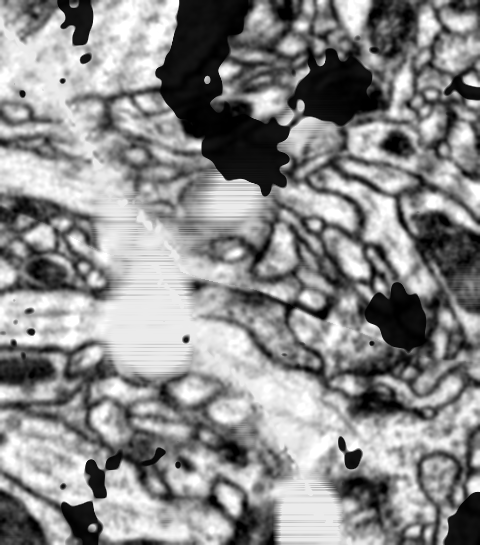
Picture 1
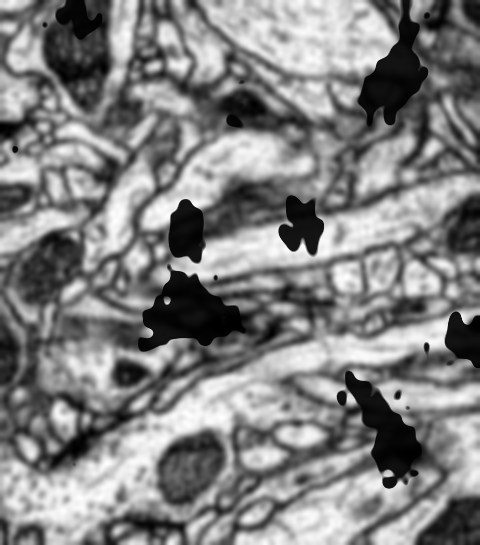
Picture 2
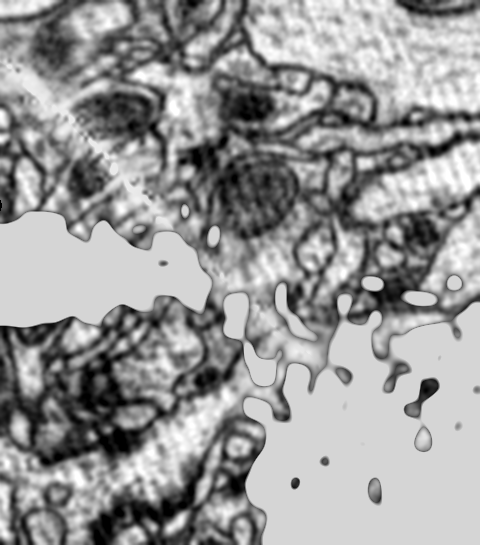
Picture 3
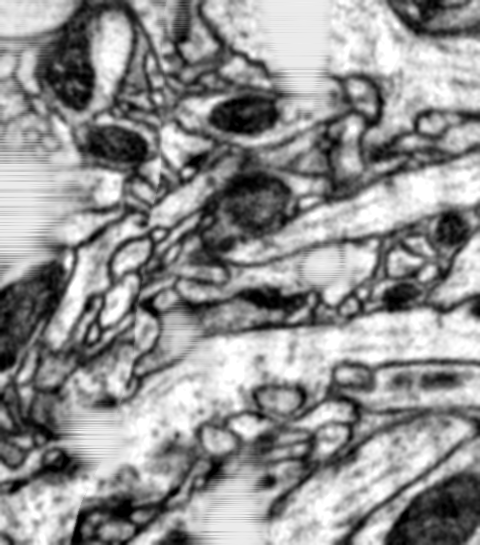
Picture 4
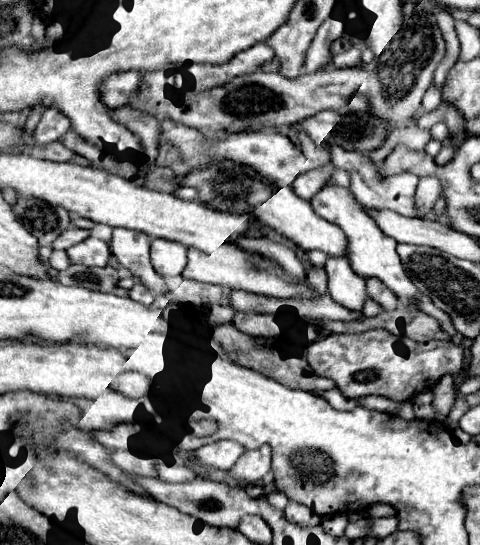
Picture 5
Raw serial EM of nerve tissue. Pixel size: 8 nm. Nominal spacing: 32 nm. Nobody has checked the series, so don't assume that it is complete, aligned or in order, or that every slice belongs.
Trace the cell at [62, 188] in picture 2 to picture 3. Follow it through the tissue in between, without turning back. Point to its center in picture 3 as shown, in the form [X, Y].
[38, 144]

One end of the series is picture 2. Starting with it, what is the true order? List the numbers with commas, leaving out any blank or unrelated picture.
2, 5, 4, 1, 3

